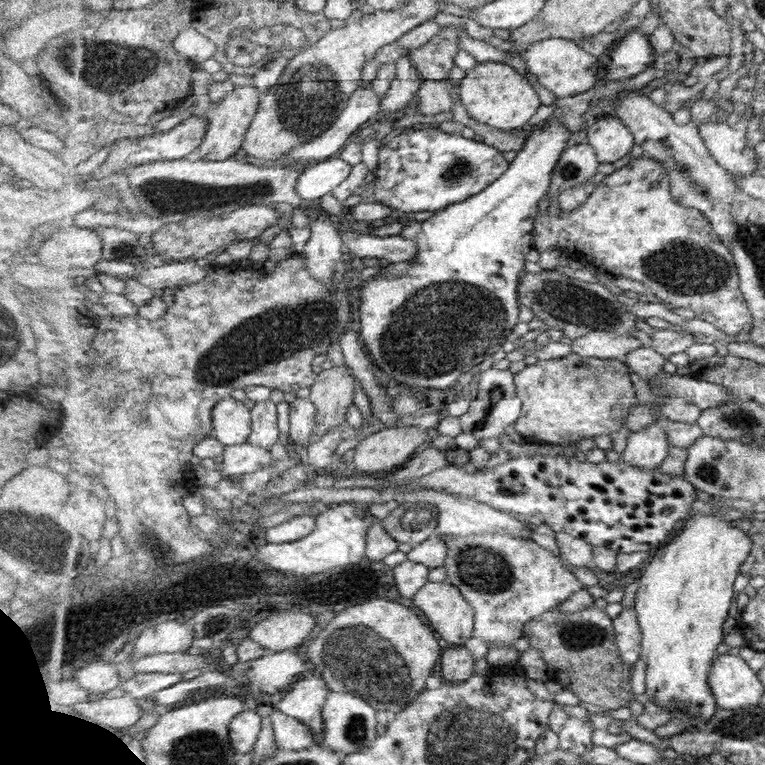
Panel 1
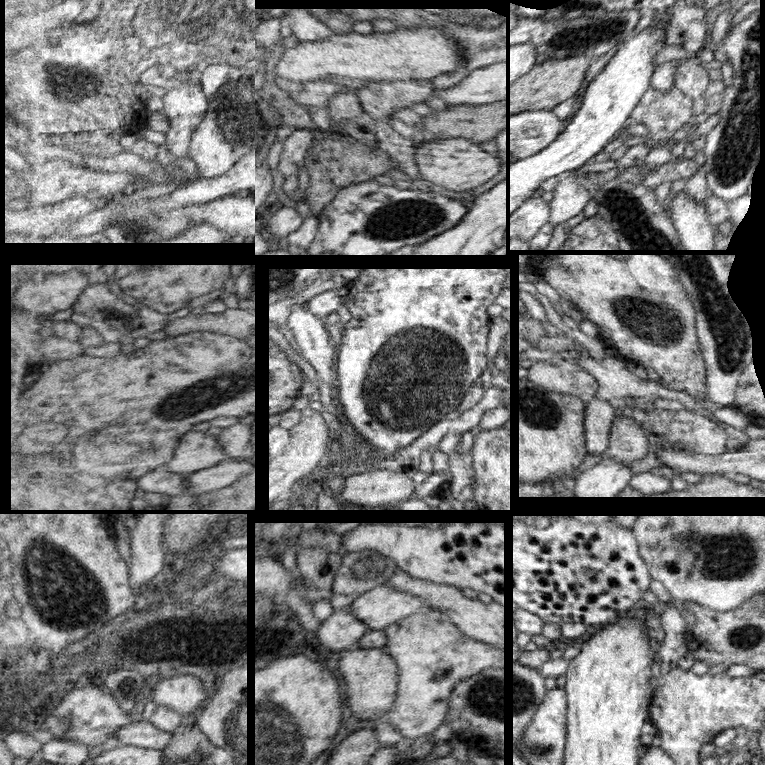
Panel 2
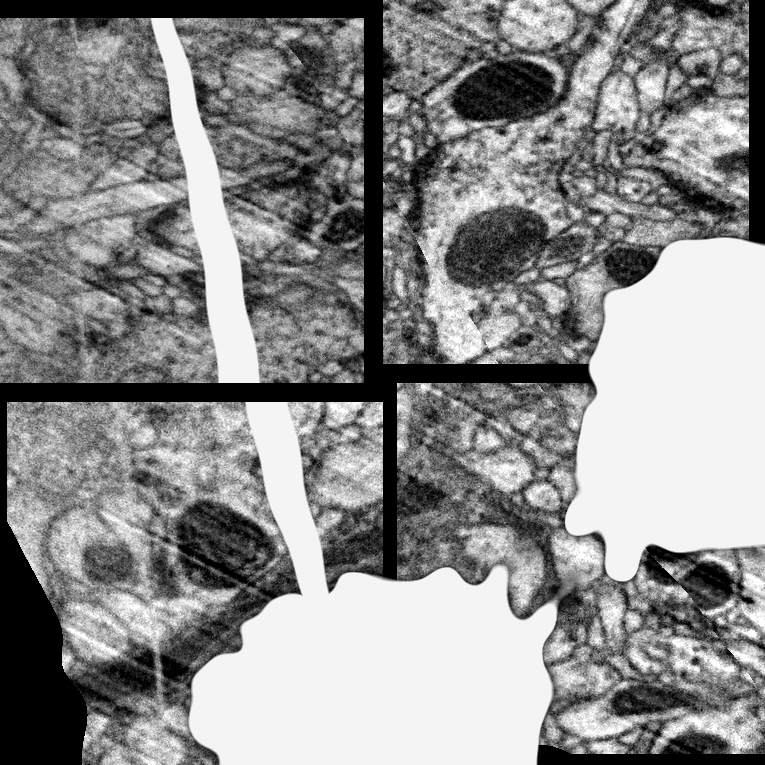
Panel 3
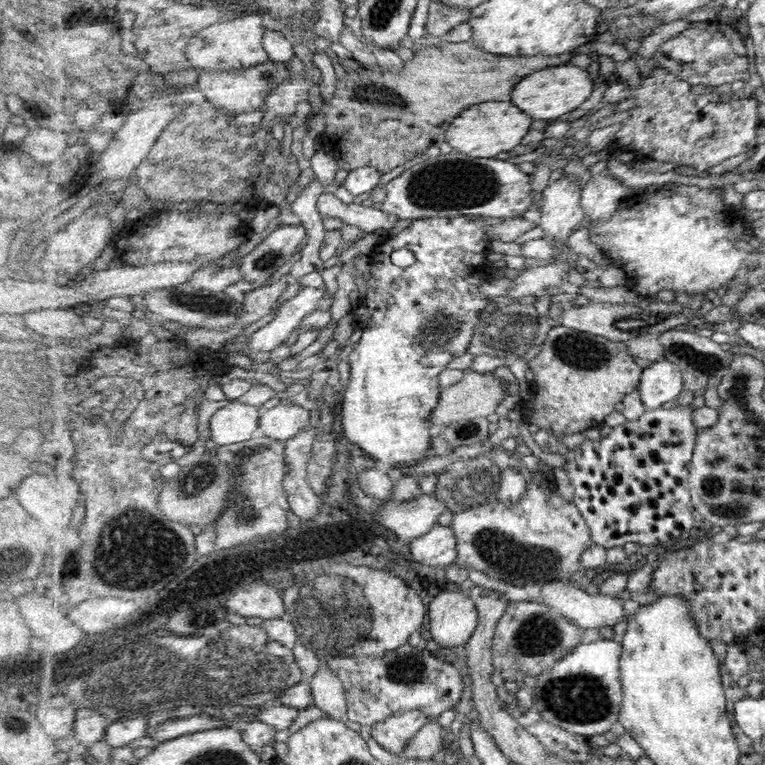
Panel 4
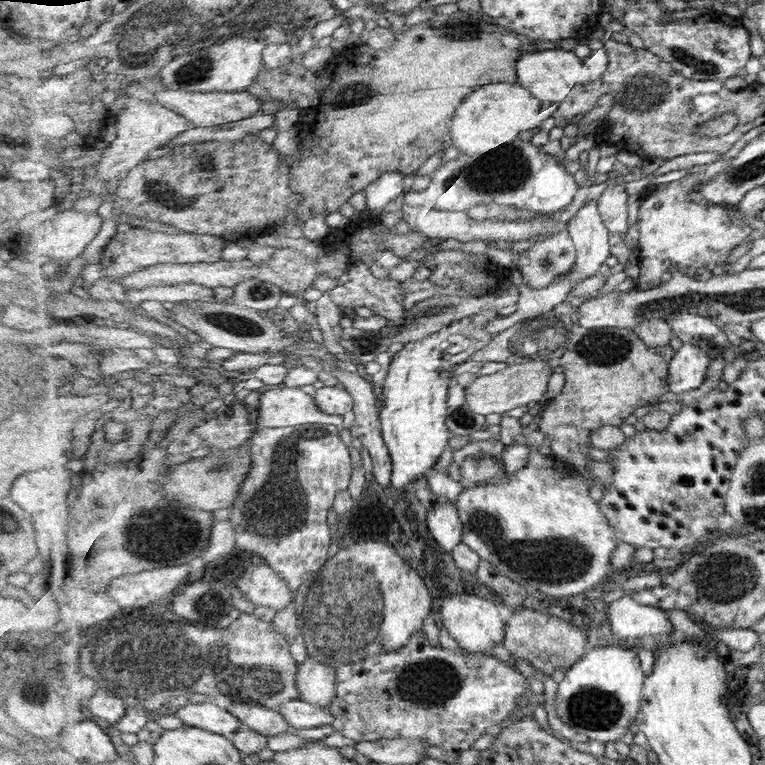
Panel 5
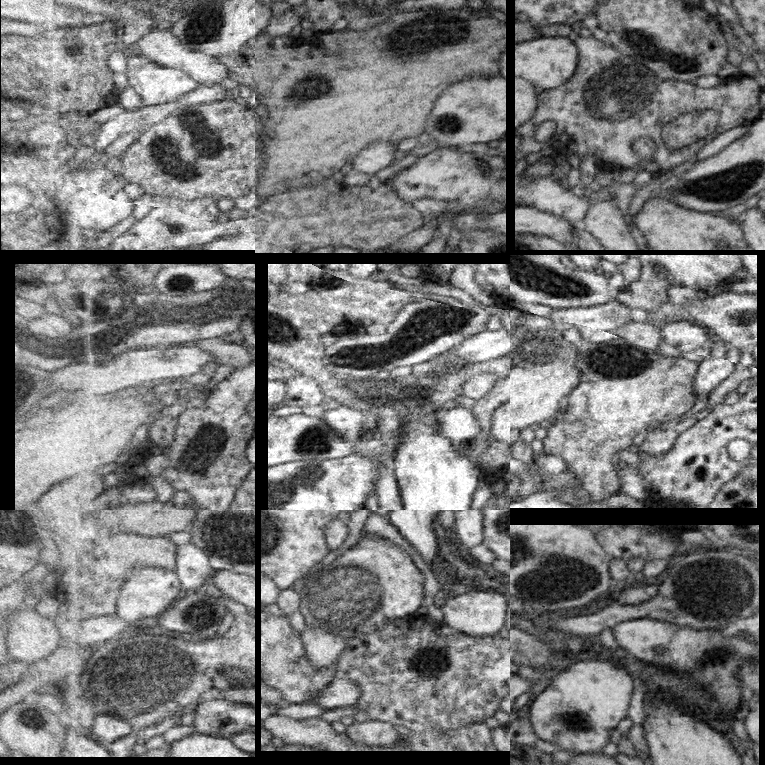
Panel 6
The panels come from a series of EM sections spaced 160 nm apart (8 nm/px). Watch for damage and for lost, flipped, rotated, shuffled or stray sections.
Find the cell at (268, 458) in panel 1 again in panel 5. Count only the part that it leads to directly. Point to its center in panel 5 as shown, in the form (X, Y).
(335, 402)

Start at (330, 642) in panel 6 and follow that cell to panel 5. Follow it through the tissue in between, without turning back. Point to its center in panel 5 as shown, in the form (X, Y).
(317, 682)

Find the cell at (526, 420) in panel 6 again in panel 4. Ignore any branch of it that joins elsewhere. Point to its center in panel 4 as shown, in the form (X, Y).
(482, 393)

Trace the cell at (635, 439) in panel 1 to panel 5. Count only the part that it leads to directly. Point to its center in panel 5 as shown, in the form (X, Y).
(688, 371)

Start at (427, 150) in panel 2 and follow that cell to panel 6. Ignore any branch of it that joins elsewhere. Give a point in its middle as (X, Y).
(477, 111)

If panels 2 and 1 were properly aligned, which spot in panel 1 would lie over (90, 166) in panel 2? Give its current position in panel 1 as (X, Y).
(128, 142)

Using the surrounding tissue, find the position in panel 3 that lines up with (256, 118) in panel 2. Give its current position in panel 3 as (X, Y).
(337, 50)

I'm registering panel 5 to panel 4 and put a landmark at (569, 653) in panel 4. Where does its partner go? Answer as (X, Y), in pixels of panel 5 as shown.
(594, 657)

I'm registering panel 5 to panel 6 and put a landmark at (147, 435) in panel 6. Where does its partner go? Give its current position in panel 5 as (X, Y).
(117, 425)

